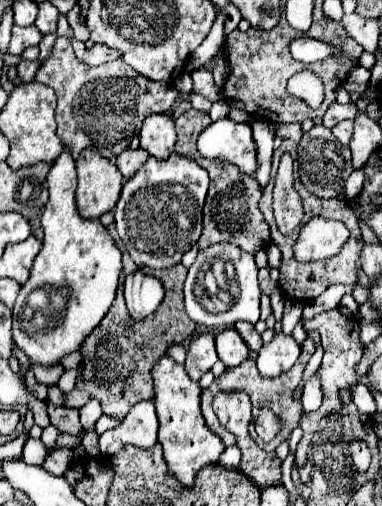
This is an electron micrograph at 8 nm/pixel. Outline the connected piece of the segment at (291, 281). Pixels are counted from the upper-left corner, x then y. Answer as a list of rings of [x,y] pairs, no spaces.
[[[265,188],[265,191],[259,201],[259,209],[263,213],[263,216],[268,223],[271,231],[271,240],[273,243],[279,245],[281,253],[283,253],[283,261],[279,265],[279,287],[283,289],[283,293],[289,297],[289,299],[297,299],[297,301],[309,301],[311,297],[319,297],[327,287],[335,285],[335,283],[341,283],[341,285],[353,285],[357,281],[357,269],[359,269],[359,253],[361,253],[361,231],[359,231],[359,225],[355,221],[355,227],[349,227],[347,229],[351,231],[351,237],[349,241],[341,247],[341,251],[333,257],[333,259],[327,259],[327,261],[307,261],[307,263],[299,263],[293,255],[293,245],[299,237],[299,229],[293,233],[293,235],[285,236],[279,235],[279,230],[275,225],[275,219],[271,204],[273,188]]]

